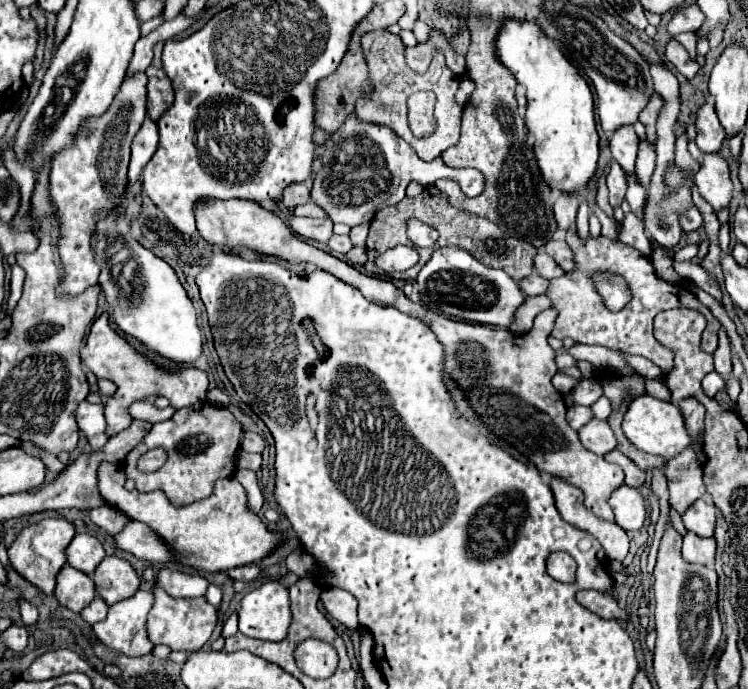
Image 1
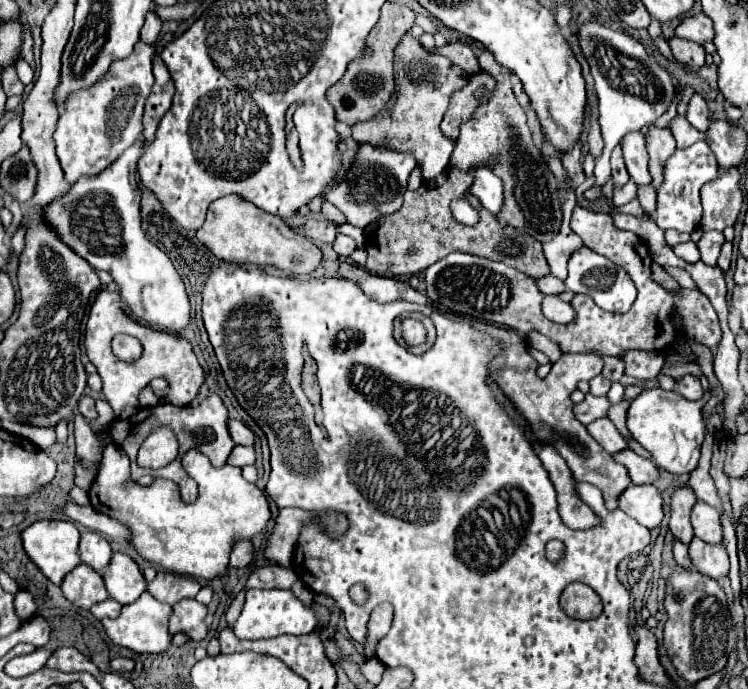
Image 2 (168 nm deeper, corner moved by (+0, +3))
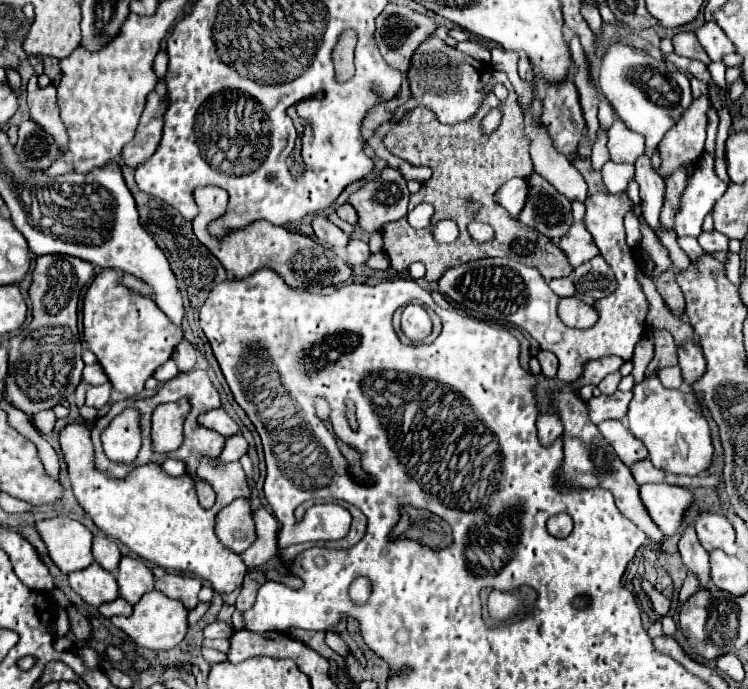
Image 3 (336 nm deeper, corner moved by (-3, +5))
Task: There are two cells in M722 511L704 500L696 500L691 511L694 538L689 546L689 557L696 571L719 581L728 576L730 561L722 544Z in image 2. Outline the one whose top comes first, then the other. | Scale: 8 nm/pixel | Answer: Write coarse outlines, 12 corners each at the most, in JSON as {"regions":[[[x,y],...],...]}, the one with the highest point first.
{"regions":[[[704,500],[691,511],[694,536],[722,544],[722,511]],[[692,538],[689,557],[696,571],[719,581],[730,561],[723,544]]]}

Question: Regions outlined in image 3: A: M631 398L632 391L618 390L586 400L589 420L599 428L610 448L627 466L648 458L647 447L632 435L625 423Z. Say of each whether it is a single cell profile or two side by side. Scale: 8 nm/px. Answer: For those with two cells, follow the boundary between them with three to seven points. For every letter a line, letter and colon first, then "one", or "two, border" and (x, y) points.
A: two, border (624, 421), (621, 419), (608, 419), (601, 421), (596, 426)

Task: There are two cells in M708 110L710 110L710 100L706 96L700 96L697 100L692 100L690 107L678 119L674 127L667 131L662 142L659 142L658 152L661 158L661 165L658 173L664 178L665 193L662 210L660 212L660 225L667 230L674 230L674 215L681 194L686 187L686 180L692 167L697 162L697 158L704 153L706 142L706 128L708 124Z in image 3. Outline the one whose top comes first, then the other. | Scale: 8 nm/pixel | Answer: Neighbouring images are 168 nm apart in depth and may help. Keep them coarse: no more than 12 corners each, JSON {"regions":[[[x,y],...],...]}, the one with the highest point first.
{"regions":[[[692,100],[657,149],[666,178],[704,153],[710,100]],[[682,166],[664,178],[660,225],[674,230],[674,215],[688,174]]]}

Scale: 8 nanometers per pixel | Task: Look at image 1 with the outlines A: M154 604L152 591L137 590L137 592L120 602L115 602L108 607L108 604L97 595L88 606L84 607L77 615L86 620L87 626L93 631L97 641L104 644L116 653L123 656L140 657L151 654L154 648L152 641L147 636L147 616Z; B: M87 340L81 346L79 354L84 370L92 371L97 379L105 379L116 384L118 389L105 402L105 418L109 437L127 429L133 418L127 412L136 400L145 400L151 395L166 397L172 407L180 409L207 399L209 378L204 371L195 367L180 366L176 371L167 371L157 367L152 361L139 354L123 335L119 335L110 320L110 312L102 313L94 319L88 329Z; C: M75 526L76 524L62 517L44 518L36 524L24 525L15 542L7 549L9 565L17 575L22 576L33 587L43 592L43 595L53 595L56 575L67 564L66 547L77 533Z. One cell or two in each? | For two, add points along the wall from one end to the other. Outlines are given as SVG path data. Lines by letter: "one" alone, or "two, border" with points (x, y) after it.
A: two, border (108, 607), (104, 618), (96, 621), (89, 627)
B: one
C: one

